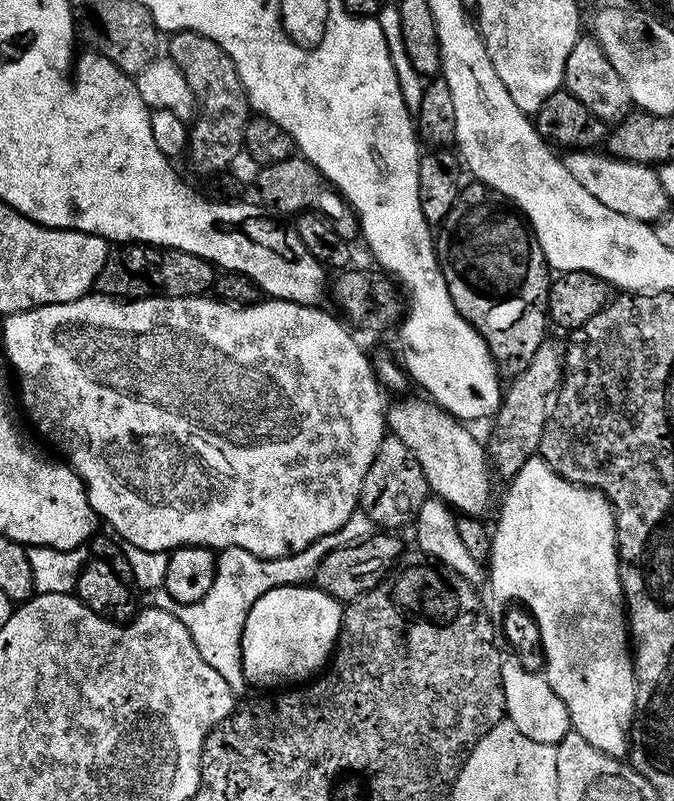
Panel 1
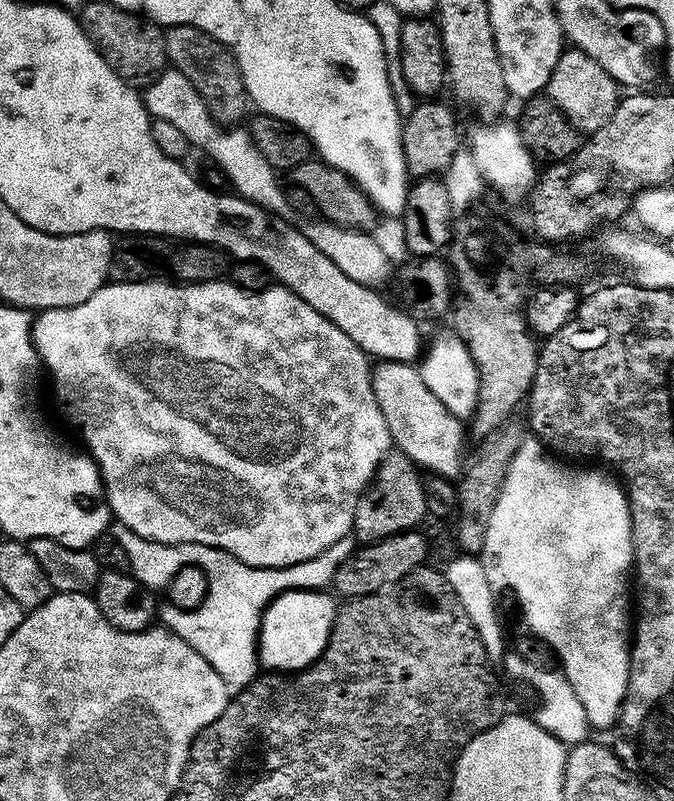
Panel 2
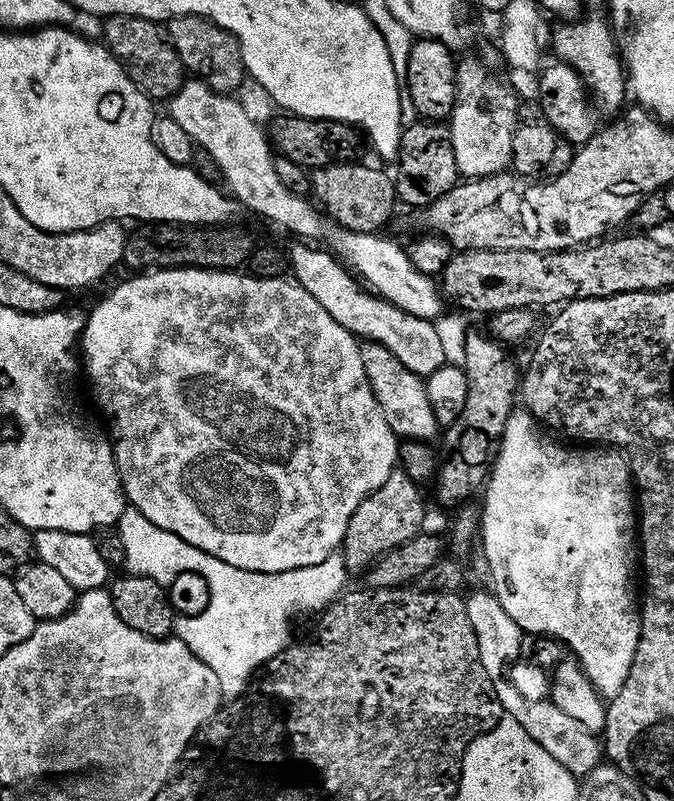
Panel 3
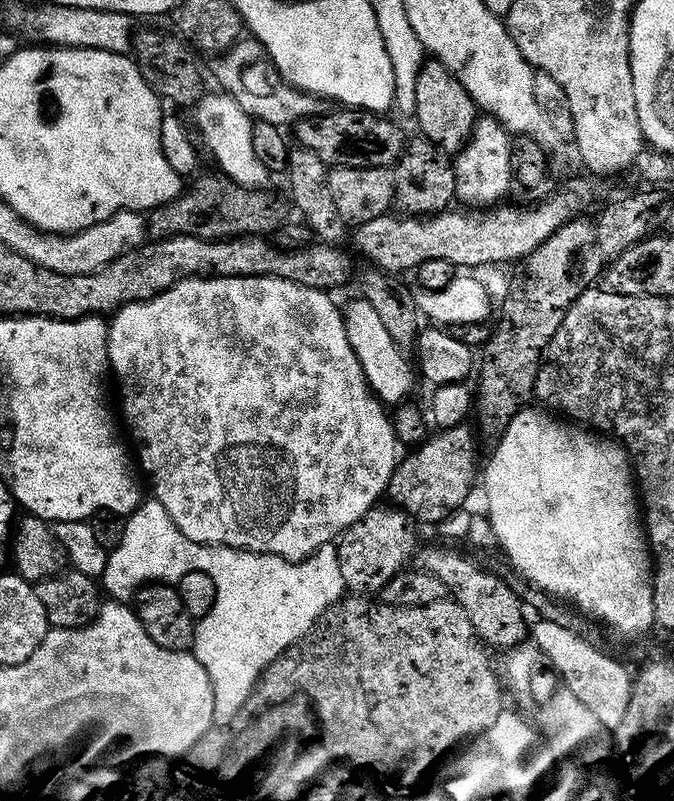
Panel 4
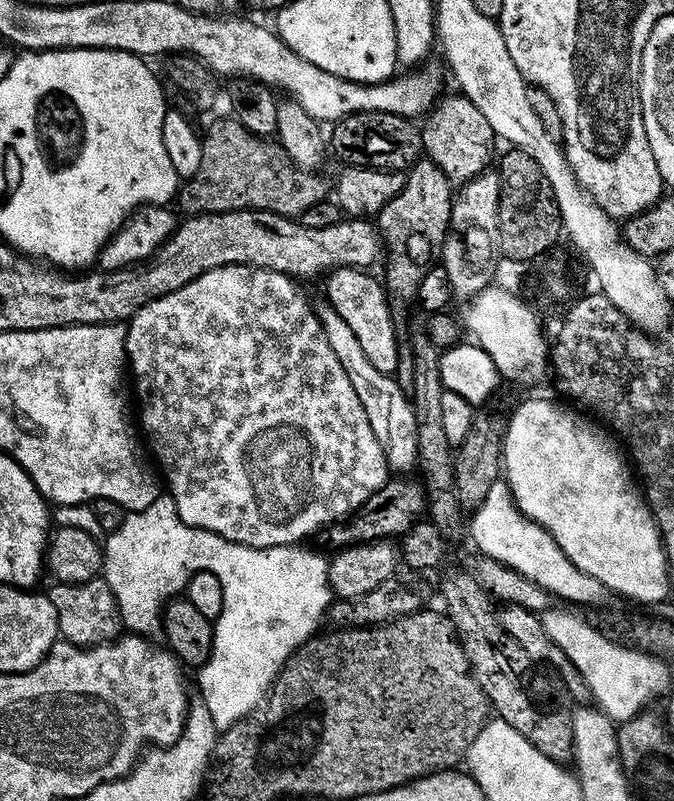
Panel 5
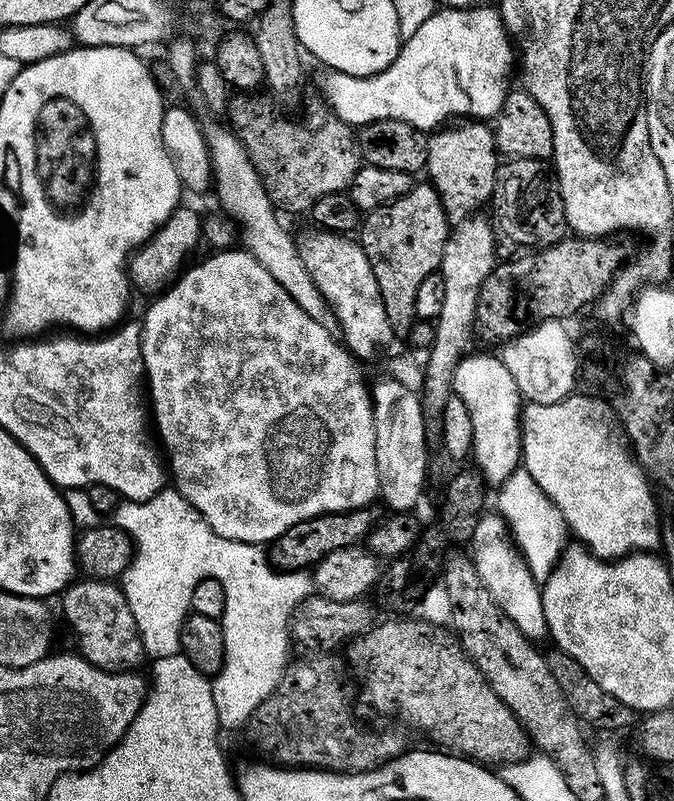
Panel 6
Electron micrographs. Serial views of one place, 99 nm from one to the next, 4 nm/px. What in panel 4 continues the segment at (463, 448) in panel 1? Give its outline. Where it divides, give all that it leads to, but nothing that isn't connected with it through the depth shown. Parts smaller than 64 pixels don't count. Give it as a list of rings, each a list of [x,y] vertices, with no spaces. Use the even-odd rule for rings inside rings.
[[[357,298],[342,304],[342,315],[348,345],[352,347],[360,369],[364,371],[364,379],[368,381],[369,389],[385,405],[390,404],[388,406],[396,406],[401,401],[407,401],[410,396],[408,391],[412,388],[414,368],[413,365],[412,368],[408,365],[409,357],[401,352],[398,346],[394,346],[394,338],[390,338],[382,318],[378,318],[378,310],[374,310],[374,306],[370,306],[368,300]]]

